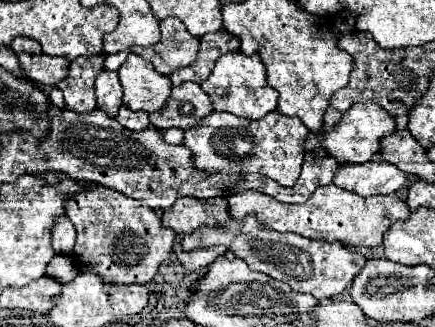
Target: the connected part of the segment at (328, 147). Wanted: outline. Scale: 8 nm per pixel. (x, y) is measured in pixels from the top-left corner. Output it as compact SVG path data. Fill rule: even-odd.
M357 103L353 105L341 119L341 123L331 133L309 133L305 141L305 151L311 151L313 147L323 147L331 157L335 157L339 163L365 163L371 161L373 153L379 151L379 137L387 137L387 133L395 131L395 119L385 111L379 109L375 103Z

